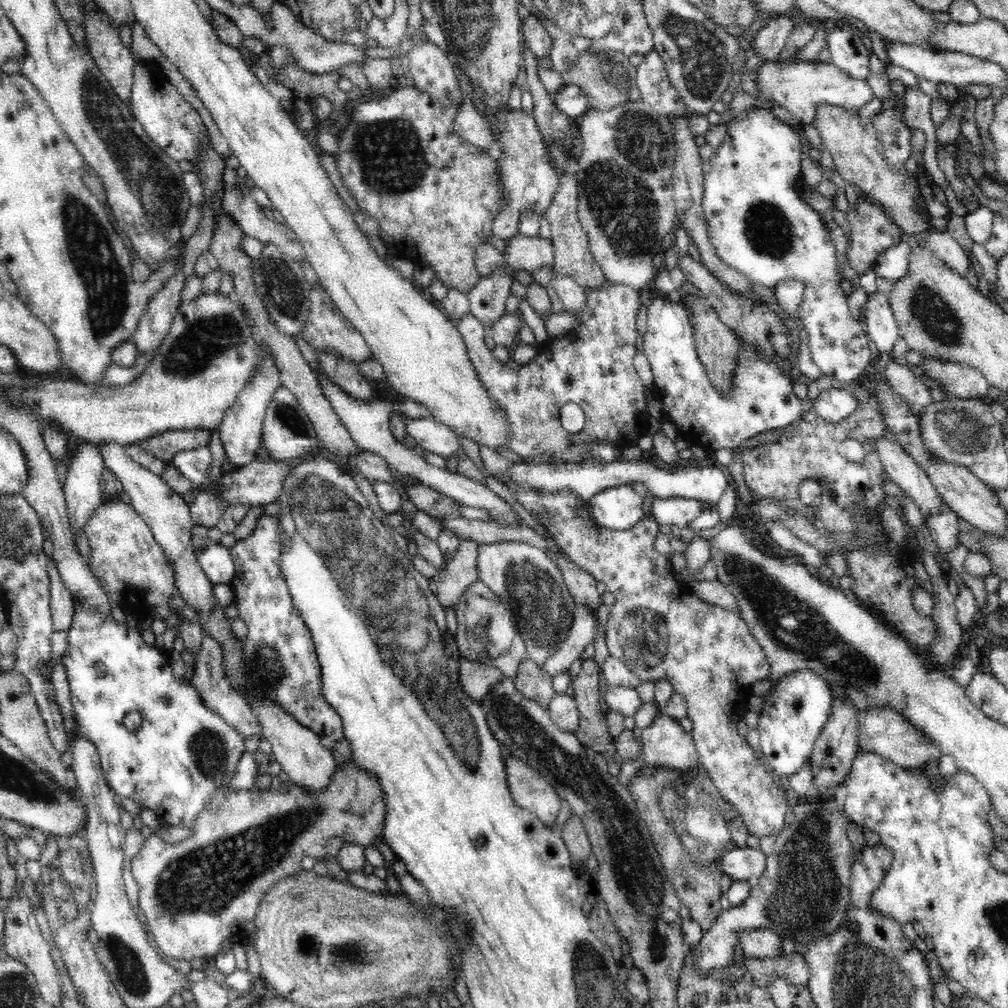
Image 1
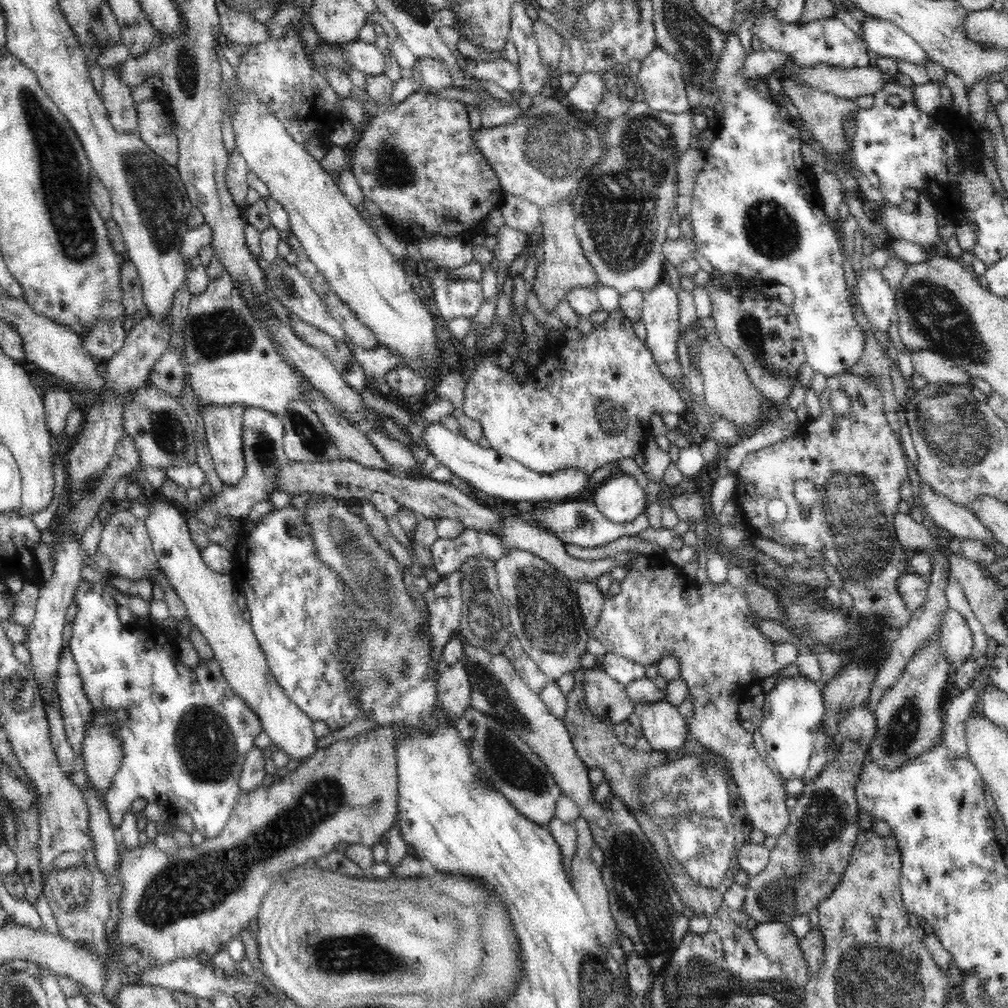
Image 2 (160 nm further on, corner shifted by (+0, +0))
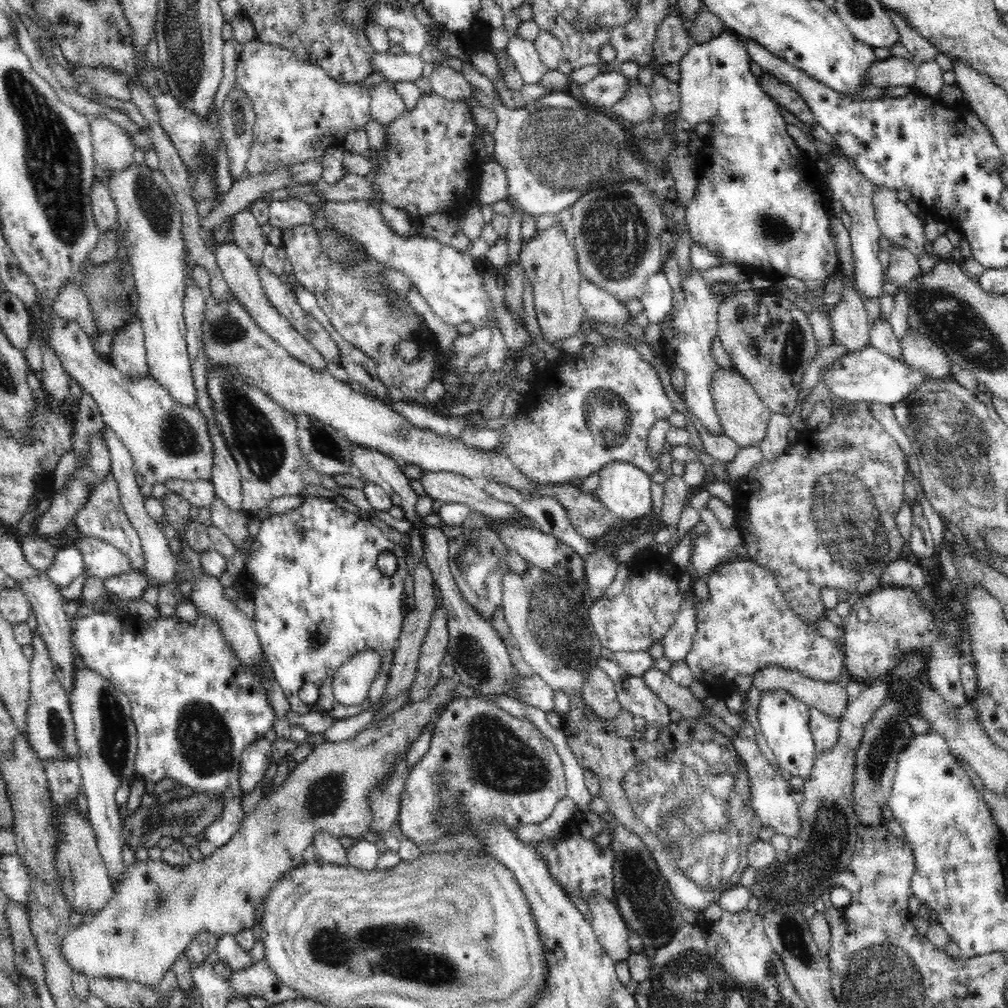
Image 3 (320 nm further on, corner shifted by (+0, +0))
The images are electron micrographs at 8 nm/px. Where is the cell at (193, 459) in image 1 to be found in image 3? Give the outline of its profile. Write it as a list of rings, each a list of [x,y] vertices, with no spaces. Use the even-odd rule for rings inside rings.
[[[169,479],[163,483],[167,491],[182,496],[196,508],[210,508],[215,500],[215,487],[211,481],[182,481]]]

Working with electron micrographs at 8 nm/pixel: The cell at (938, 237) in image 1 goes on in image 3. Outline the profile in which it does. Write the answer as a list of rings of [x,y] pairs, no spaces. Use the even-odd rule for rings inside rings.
[[[875,187],[873,205],[878,226],[886,238],[908,248],[916,257],[923,254],[927,240],[926,221],[918,219],[906,207],[906,202],[898,198],[897,191]]]

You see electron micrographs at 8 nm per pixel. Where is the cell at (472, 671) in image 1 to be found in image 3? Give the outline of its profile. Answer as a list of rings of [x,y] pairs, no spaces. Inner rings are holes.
[[[441,677],[440,680],[436,682],[436,686],[432,688],[430,696],[426,697],[424,700],[404,704],[399,710],[388,715],[385,719],[380,722],[380,724],[374,724],[370,728],[366,727],[366,730],[360,732],[356,738],[351,740],[344,740],[343,742],[324,742],[323,744],[317,744],[314,750],[306,756],[306,758],[299,763],[293,763],[289,778],[287,778],[281,786],[276,789],[276,792],[272,792],[268,798],[262,798],[258,808],[248,814],[246,818],[242,818],[240,822],[240,828],[236,830],[236,834],[228,840],[228,844],[224,844],[222,848],[217,848],[208,856],[204,857],[201,861],[196,861],[194,859],[190,860],[184,868],[176,868],[171,864],[166,864],[165,862],[138,862],[138,864],[130,864],[126,866],[126,876],[124,880],[118,884],[117,890],[113,892],[110,900],[106,903],[106,906],[99,910],[92,918],[83,922],[78,928],[73,928],[71,932],[64,938],[61,944],[61,956],[65,957],[65,963],[69,965],[69,968],[73,969],[74,975],[86,976],[89,979],[118,979],[118,980],[128,980],[129,982],[136,982],[138,984],[144,984],[144,987],[154,988],[160,985],[163,977],[166,975],[166,970],[170,970],[176,960],[179,959],[180,954],[184,954],[186,948],[190,946],[192,940],[195,939],[197,934],[200,932],[208,932],[210,936],[215,938],[222,938],[224,935],[235,935],[238,932],[246,930],[246,928],[253,928],[254,922],[256,922],[256,906],[262,904],[264,898],[267,896],[269,890],[276,884],[277,880],[280,880],[287,872],[290,872],[293,868],[296,868],[304,864],[303,857],[304,850],[310,844],[314,844],[316,838],[319,835],[332,835],[336,838],[341,836],[349,836],[355,841],[363,838],[363,834],[370,831],[370,826],[374,823],[374,816],[371,813],[371,803],[370,794],[375,790],[376,787],[380,787],[383,791],[383,786],[387,783],[387,776],[394,774],[396,766],[402,762],[408,749],[410,748],[412,742],[422,734],[422,728],[424,724],[432,718],[438,716],[440,710],[443,711],[444,707],[451,702],[452,698],[450,692],[454,686],[455,677]]]

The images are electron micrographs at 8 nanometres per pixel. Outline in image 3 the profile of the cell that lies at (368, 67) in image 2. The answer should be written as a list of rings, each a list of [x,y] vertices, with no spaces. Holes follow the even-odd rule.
[[[379,54],[370,60],[374,72],[382,72],[386,80],[396,82],[414,82],[416,78],[422,76],[424,60],[421,56],[410,54]]]

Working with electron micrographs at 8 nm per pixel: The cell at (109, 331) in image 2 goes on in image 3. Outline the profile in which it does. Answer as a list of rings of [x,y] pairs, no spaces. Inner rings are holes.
[[[68,282],[59,292],[58,299],[52,307],[57,316],[80,323],[86,335],[92,340],[104,334],[104,332],[97,332],[97,322],[90,312],[88,299],[80,287],[73,286]]]

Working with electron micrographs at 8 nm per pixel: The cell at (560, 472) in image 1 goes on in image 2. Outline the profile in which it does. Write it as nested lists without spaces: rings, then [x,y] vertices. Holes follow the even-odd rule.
[[[430,422],[422,434],[422,440],[438,464],[449,468],[483,497],[499,497],[506,501],[533,505],[542,501],[557,502],[576,498],[594,491],[588,486],[592,473],[567,469],[552,475],[538,474],[492,448],[481,448],[477,442],[448,430],[442,422]]]

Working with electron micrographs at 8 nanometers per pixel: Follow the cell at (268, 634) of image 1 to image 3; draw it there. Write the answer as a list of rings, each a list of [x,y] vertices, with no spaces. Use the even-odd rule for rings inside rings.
[[[309,497],[300,508],[294,508],[286,514],[271,515],[261,521],[260,530],[250,544],[244,576],[240,577],[240,582],[245,588],[246,598],[254,601],[255,629],[261,647],[273,667],[274,677],[284,688],[291,710],[300,715],[316,711],[330,715],[334,720],[342,720],[370,709],[381,700],[405,619],[402,602],[408,566],[404,552],[400,543],[390,542],[387,534],[376,524],[346,512],[329,498]],[[386,551],[392,552],[397,558],[397,570],[392,576],[384,575],[376,564],[378,556]],[[363,650],[378,652],[382,657],[382,666],[372,680],[366,698],[354,706],[343,705],[333,693],[335,672],[351,656]],[[306,682],[318,686],[319,697],[313,706],[306,705],[298,698],[298,692]]]

